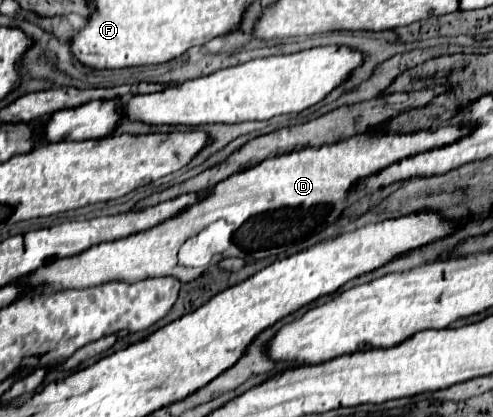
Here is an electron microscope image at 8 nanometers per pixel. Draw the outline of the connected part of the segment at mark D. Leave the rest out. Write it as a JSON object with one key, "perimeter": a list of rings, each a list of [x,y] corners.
{"perimeter":[[[455,123],[409,135],[363,133],[333,145],[271,157],[259,163],[257,167],[239,171],[223,179],[213,189],[209,189],[199,203],[187,207],[187,211],[181,211],[179,215],[173,215],[171,219],[165,219],[163,223],[147,231],[139,231],[125,239],[99,243],[91,247],[91,251],[83,251],[75,257],[71,255],[71,259],[56,259],[39,267],[35,275],[27,275],[27,283],[43,283],[43,287],[39,287],[39,291],[27,291],[27,295],[87,289],[111,281],[135,283],[163,275],[171,275],[187,283],[191,279],[197,279],[201,272],[197,272],[199,270],[196,268],[179,265],[179,247],[217,219],[225,219],[227,223],[235,225],[235,243],[231,251],[227,251],[227,255],[251,259],[283,255],[293,245],[311,239],[327,225],[337,221],[337,217],[347,207],[349,189],[357,179],[373,175],[405,157],[429,151],[431,147],[443,147],[447,143],[453,143],[463,135],[467,135],[467,127],[459,127]]]}

